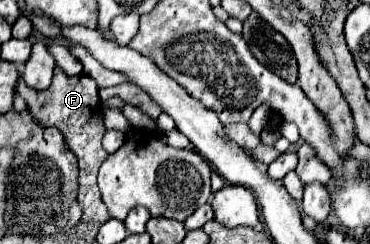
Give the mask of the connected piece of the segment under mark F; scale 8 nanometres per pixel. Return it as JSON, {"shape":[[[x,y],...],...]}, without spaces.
{"shape":[[[60,68],[54,70],[54,80],[48,90],[32,90],[24,84],[20,78],[16,84],[16,92],[28,102],[28,110],[42,126],[56,126],[64,138],[70,150],[78,156],[80,166],[80,204],[84,208],[84,222],[106,222],[110,220],[110,214],[100,198],[100,190],[96,184],[96,174],[100,164],[108,158],[108,152],[102,148],[102,136],[106,132],[104,122],[100,120],[100,98],[98,98],[98,86],[88,78],[86,74],[78,76],[66,76]]]}

